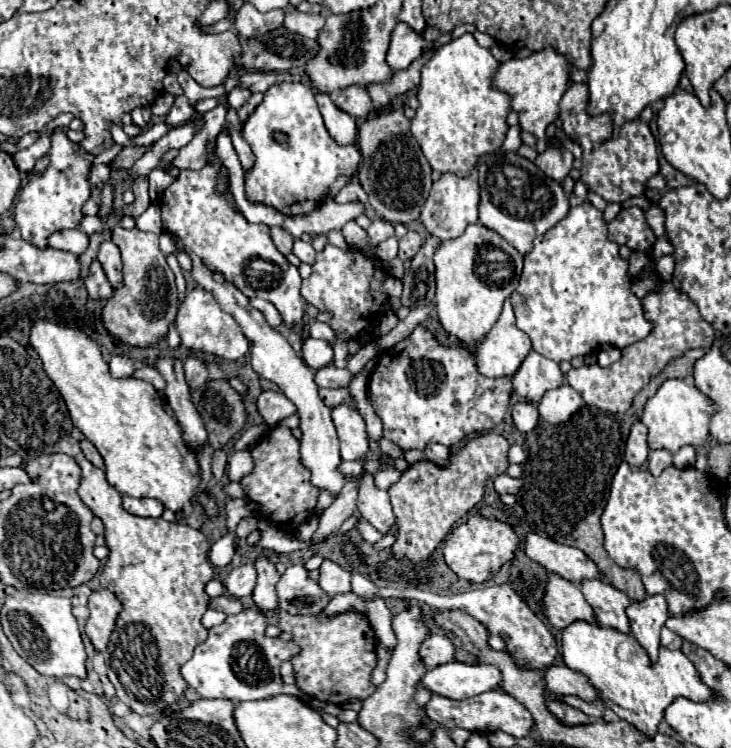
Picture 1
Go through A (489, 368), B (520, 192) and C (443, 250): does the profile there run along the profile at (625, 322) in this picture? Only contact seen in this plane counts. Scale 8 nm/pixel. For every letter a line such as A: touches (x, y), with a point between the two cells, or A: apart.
A: touches (517, 326)
B: touches (547, 230)
C: touches (519, 277)

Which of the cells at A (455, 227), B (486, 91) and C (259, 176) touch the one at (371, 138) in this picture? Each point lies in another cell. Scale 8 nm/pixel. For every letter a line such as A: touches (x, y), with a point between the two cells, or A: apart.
A: touches (424, 201)
B: touches (419, 146)
C: touches (360, 160)

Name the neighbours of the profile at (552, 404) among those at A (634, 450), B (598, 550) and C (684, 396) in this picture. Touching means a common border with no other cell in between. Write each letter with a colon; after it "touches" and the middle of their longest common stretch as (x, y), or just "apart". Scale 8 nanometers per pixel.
A: apart
B: touches (565, 420)
C: apart

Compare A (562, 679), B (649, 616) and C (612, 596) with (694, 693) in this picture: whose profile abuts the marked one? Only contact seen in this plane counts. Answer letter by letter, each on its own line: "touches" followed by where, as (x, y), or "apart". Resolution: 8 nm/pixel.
A: touches (585, 677)
B: touches (645, 649)
C: touches (612, 627)

